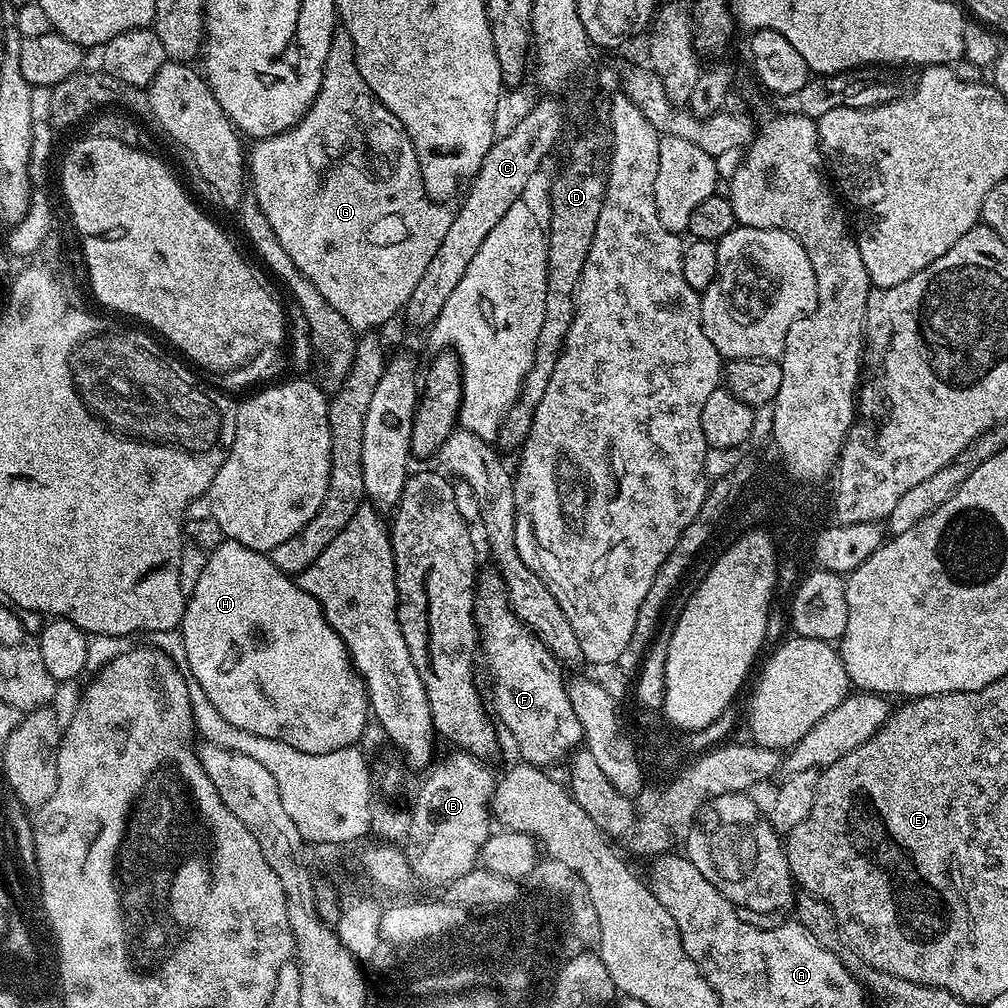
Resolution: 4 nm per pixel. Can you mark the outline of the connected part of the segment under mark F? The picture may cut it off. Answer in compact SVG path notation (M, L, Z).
M489 570L489 572L481 571L479 573L478 579L475 584L475 620L477 627L480 629L480 636L482 639L482 648L484 644L484 656L488 659L488 668L492 671L492 698L496 702L496 712L495 715L498 717L500 715L499 723L502 725L504 723L504 728L506 731L512 735L512 740L516 743L516 748L520 751L519 759L525 764L534 764L537 766L549 766L548 764L556 764L560 759L567 757L569 753L573 751L583 741L584 731L582 730L582 722L578 722L578 714L574 714L574 706L570 702L568 697L568 685L566 683L566 676L560 673L562 670L562 664L552 656L550 650L547 649L546 645L540 640L539 637L525 625L518 617L512 612L512 608L508 603L508 589L506 588L506 582L495 570Z

